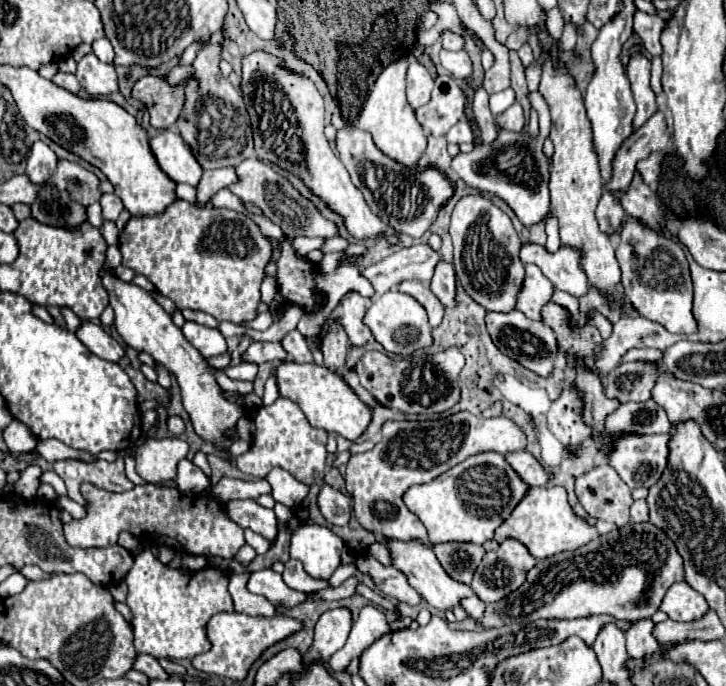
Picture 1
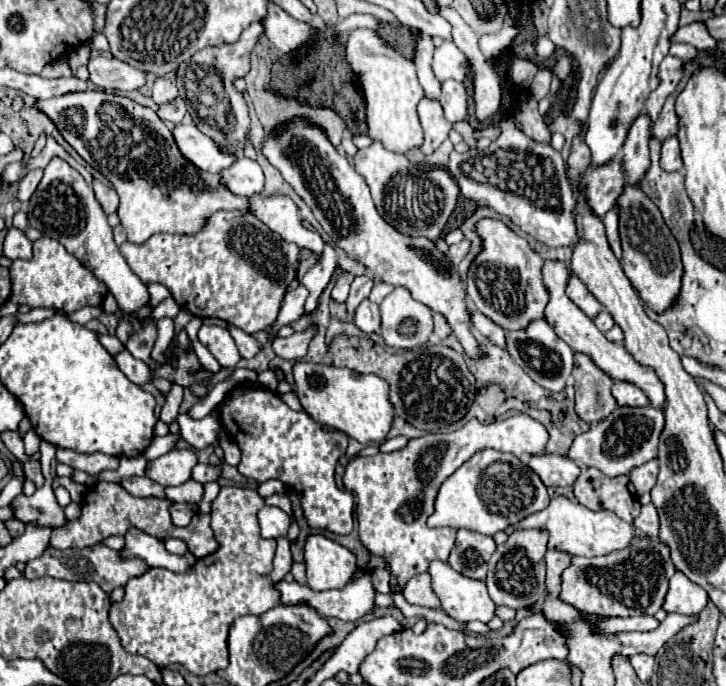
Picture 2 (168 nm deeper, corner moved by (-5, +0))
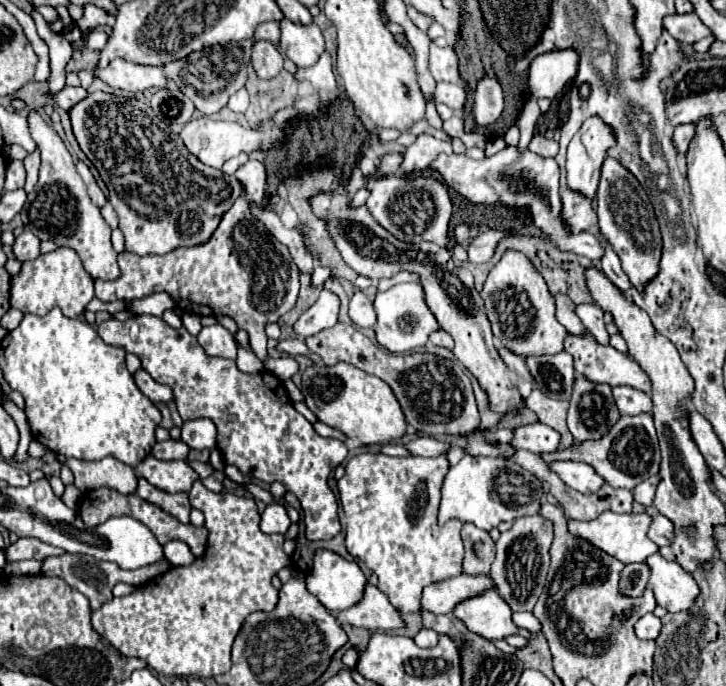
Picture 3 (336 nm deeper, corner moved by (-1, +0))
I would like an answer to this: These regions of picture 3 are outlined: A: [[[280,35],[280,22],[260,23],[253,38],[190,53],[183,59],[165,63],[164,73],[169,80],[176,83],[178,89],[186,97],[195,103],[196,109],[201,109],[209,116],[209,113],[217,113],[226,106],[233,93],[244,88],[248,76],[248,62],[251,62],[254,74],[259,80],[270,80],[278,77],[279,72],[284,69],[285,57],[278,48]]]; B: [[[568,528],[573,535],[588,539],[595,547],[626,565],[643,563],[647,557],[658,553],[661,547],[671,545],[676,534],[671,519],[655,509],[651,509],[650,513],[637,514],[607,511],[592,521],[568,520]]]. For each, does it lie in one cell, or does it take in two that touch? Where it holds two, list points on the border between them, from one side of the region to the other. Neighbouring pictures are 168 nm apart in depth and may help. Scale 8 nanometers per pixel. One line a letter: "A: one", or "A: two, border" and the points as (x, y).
A: two, border (277, 46), (269, 40), (257, 40), (251, 46), (250, 61)
B: two, border (650, 512), (651, 524), (648, 527), (647, 535), (659, 548)

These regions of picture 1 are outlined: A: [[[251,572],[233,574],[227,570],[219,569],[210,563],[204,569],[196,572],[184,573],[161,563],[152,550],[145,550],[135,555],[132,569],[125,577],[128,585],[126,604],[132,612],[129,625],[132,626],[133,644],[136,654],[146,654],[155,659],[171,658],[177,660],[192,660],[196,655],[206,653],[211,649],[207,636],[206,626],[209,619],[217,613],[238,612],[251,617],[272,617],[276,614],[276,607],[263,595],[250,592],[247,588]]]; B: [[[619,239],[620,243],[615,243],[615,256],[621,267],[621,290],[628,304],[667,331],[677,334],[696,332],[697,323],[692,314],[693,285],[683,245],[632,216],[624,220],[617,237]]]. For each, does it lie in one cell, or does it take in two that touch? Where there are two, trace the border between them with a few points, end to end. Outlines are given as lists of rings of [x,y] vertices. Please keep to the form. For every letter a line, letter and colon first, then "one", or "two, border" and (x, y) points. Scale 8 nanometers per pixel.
A: two, border (232, 573), (229, 576), (227, 588), (235, 611)
B: one

